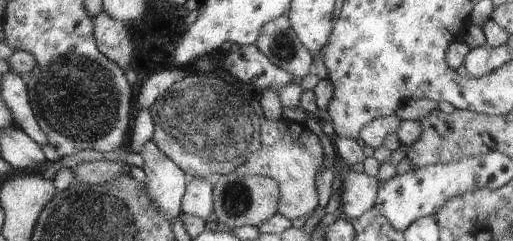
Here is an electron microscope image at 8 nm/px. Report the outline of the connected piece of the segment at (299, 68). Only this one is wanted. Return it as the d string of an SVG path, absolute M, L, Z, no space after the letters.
M287 16L265 24L256 45L271 63L292 76L304 78L313 72L313 53L294 34Z

